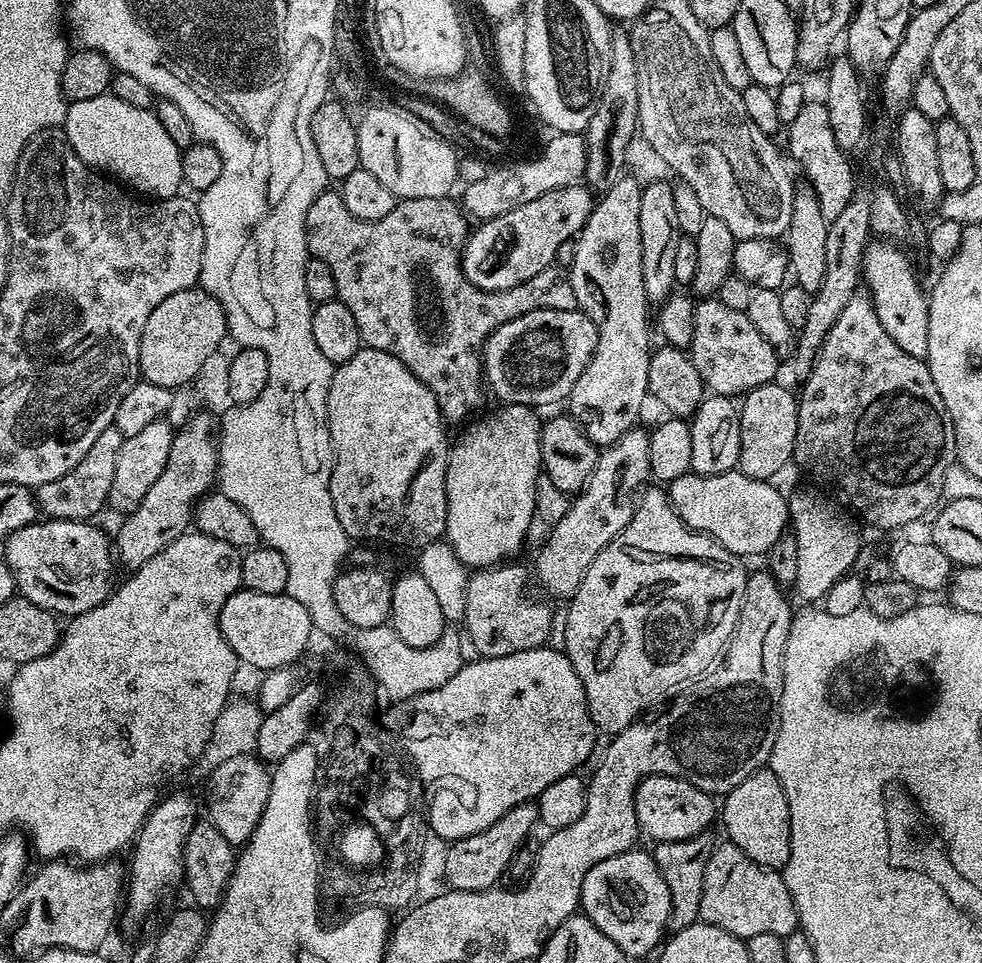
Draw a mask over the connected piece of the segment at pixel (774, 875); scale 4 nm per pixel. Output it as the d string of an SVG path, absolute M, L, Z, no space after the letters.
M717 843L713 847L710 862L706 862L706 878L702 882L700 920L705 924L718 926L722 930L741 938L747 938L754 934L778 934L785 937L797 931L796 907L783 875L775 868L764 868L758 862L746 858L746 854L742 854L742 850L738 850L736 844L723 843Z

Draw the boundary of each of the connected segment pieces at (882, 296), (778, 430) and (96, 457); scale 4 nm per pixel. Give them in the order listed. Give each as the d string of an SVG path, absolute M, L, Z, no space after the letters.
M869 239L864 251L863 283L867 295L872 297L872 305L878 314L878 322L898 342L898 346L906 354L914 354L914 358L924 360L928 354L928 296L920 290L920 284L908 265L908 260L895 248L891 239Z
M780 382L763 384L744 393L740 409L740 463L739 471L755 480L771 481L787 464L793 463L792 455L798 438L797 393L783 388Z
M115 426L102 430L98 438L94 438L94 446L62 478L54 478L54 482L46 482L35 489L36 507L49 520L83 520L91 521L109 503L114 482L114 466L118 466L118 450L122 450L124 441L122 433Z

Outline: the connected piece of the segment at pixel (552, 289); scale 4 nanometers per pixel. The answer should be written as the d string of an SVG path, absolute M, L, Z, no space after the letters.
M325 190L318 198L314 198L310 210L306 210L306 222L304 223L306 226L309 253L311 253L315 259L326 262L326 266L330 266L331 272L334 273L336 299L344 303L350 310L350 314L354 314L354 322L358 322L361 341L363 341L367 347L388 352L394 358L398 358L402 361L403 364L432 391L440 407L440 412L444 415L445 421L447 421L449 425L460 423L460 425L463 425L465 421L473 415L471 412L483 402L484 392L486 396L486 381L482 367L482 349L484 343L488 341L488 336L491 335L500 324L510 322L514 318L518 318L522 314L533 312L534 310L566 310L567 312L575 312L578 308L576 299L574 298L574 286L572 285L571 275L556 266L542 270L542 274L538 274L534 278L530 278L510 290L502 290L501 292L484 292L478 285L471 284L468 279L464 277L464 268L460 264L460 257L464 254L464 243L468 241L470 235L470 227L468 228L468 222L470 223L470 220L462 211L461 205L459 203L457 204L458 205L448 196L400 200L394 206L394 210L390 210L390 214L386 214L386 218L359 220L358 218L354 218L354 214L350 214L350 210L346 210L346 206L342 202L339 191Z

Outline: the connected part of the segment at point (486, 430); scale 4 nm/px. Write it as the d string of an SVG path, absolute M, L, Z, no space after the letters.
M504 404L497 412L492 412L481 420L473 419L463 429L465 432L461 434L460 441L457 444L455 441L449 447L446 466L448 513L444 536L446 543L468 570L494 568L505 563L509 558L515 557L512 555L523 546L524 539L528 536L528 527L531 526L532 515L536 512L536 479L541 479L542 476L542 420L536 416L539 415L527 404Z

